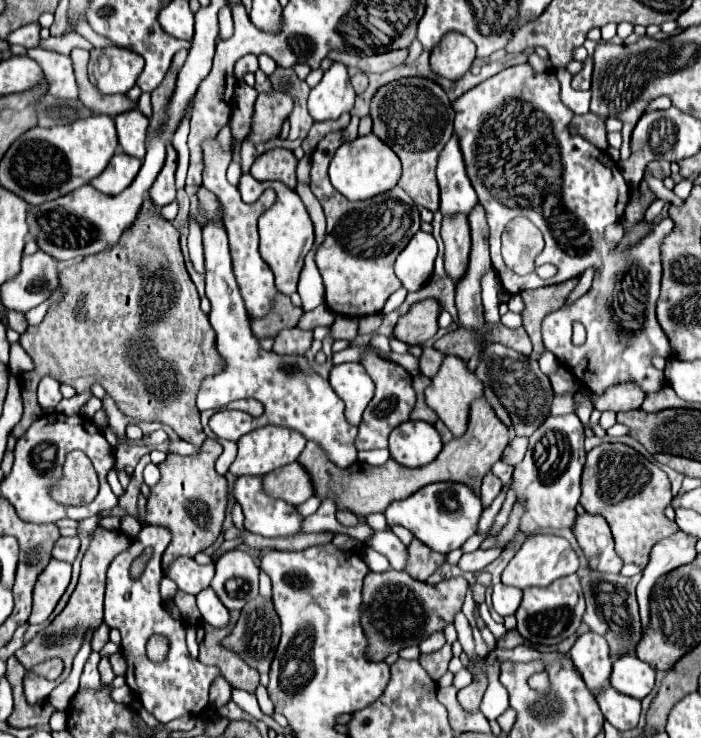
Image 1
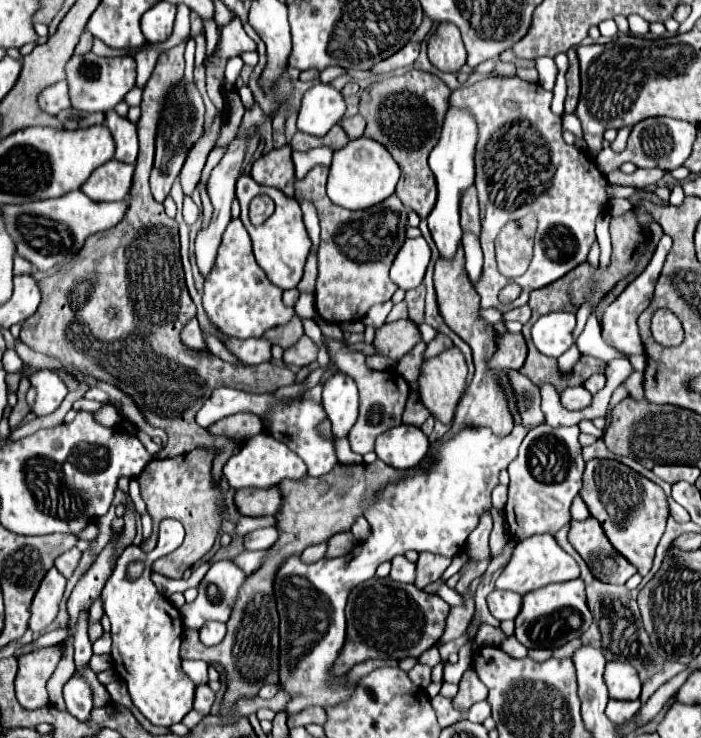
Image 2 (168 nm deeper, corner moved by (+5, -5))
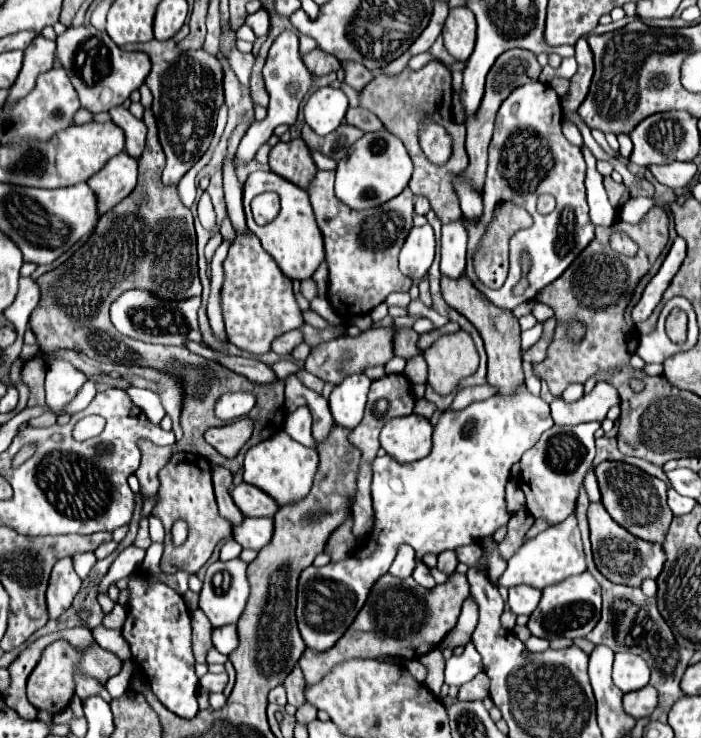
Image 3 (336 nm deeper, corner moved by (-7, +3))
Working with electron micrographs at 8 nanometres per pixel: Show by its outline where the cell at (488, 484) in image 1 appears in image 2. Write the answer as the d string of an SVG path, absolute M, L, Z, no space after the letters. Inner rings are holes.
M486 513L480 519L480 525L474 529L472 535L468 535L466 541L466 555L474 561L490 561L490 547L488 547L488 535L492 531L492 517Z

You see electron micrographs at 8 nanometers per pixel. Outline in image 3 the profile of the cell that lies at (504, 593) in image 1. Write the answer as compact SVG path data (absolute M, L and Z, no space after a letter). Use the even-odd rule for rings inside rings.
M516 585L510 589L508 605L516 615L530 615L540 601L540 591L528 585Z

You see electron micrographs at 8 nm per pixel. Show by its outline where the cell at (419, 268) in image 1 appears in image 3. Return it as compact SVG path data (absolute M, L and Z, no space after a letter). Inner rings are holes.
M428 223L424 227L412 227L400 251L400 271L410 279L422 279L434 261L434 253L436 241L432 227Z

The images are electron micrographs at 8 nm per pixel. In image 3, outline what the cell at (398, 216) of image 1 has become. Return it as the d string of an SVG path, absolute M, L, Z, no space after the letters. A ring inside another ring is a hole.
M318 171L308 187L308 195L318 227L324 235L330 267L326 297L338 315L370 313L390 293L410 289L412 279L402 275L398 269L398 253L414 219L414 193L408 187L378 207L354 211L334 197L334 171Z

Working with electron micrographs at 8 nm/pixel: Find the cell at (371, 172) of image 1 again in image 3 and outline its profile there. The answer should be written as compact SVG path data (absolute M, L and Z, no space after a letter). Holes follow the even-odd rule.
M386 129L364 133L348 151L344 159L338 161L336 169L336 197L352 209L378 207L384 201L402 193L412 175L412 161L402 145L402 141L388 133Z

